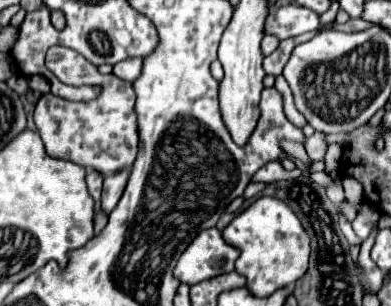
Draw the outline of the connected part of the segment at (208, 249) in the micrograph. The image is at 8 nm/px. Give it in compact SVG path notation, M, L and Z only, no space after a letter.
M207 228L181 254L173 274L185 284L197 284L233 270L237 248L229 246L217 228Z

